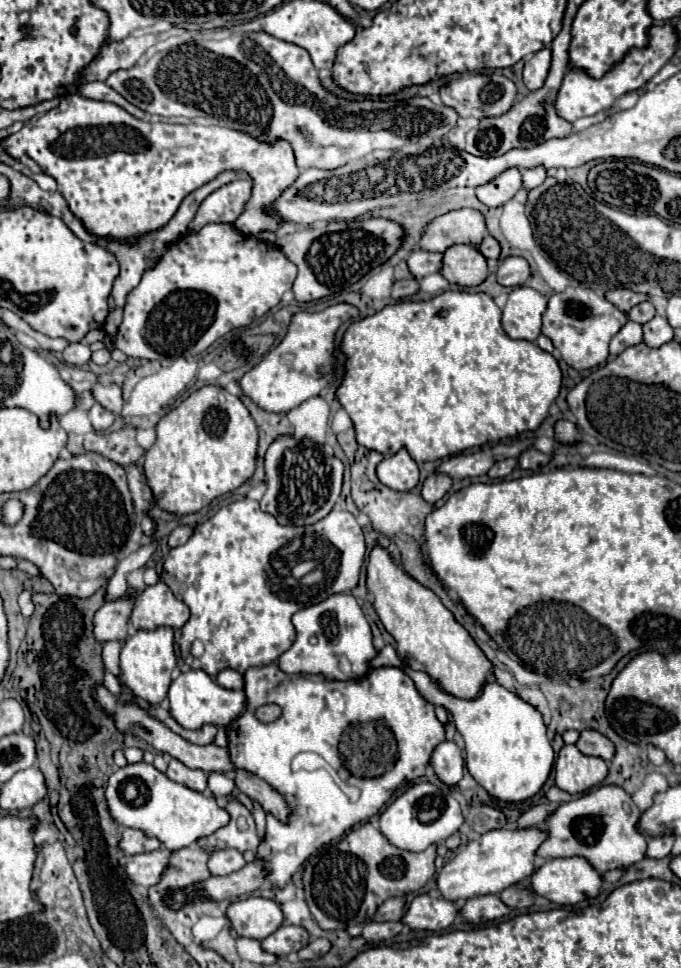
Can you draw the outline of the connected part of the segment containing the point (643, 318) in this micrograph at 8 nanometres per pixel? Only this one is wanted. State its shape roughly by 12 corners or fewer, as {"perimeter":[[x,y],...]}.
{"perimeter":[[640,302],[628,318],[644,324],[656,316],[652,302]]}

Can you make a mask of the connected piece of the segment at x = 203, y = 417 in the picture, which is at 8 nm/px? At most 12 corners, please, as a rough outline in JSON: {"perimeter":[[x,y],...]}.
{"perimeter":[[220,386],[156,426],[144,472],[184,516],[242,486],[258,430]]}

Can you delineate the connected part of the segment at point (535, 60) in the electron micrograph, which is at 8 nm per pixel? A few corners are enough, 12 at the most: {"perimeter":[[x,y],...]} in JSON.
{"perimeter":[[550,48],[526,58],[524,84],[538,90],[548,76]]}

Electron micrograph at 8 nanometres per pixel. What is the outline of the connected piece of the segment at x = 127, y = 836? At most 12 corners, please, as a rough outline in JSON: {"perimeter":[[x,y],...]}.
{"perimeter":[[124,828],[120,850],[124,854],[142,854],[158,850],[156,838],[142,830]]}

